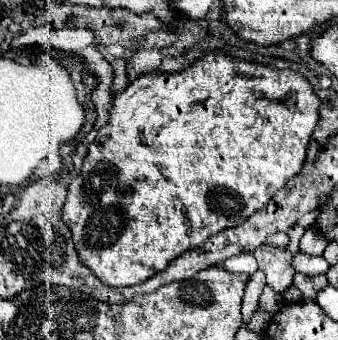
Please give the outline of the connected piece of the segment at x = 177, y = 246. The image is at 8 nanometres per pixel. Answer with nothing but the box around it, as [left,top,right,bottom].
[61,54,321,288]

